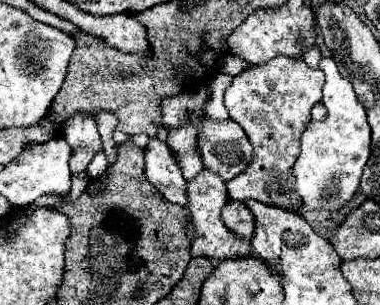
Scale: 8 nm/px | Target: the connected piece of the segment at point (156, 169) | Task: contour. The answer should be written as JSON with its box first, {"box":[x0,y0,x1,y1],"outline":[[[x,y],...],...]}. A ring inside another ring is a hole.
{"box":[146,137,194,241],"outline":[[[152,137],[150,145],[146,147],[146,177],[170,203],[178,203],[184,207],[186,235],[190,241],[194,241],[194,225],[186,209],[186,203],[188,203],[186,179],[182,177],[182,171],[178,163],[174,161],[172,151],[158,137]]]}

